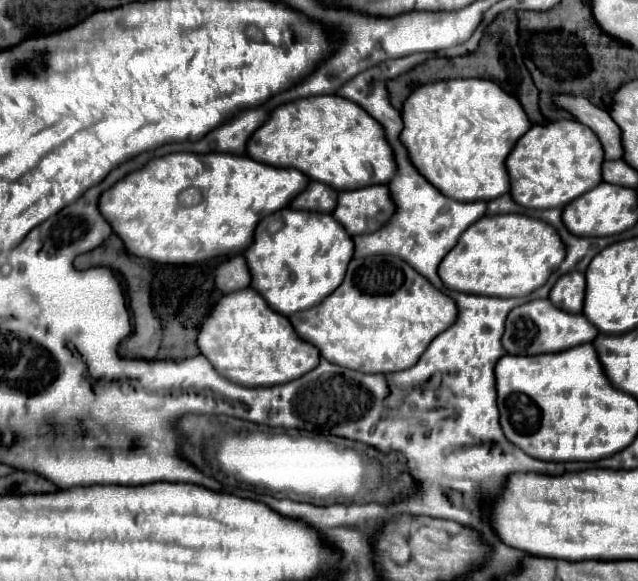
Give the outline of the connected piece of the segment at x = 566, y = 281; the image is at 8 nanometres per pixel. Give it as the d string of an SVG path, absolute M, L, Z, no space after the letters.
M567 273L559 277L549 293L549 301L567 313L581 313L585 297L585 277L583 273Z

